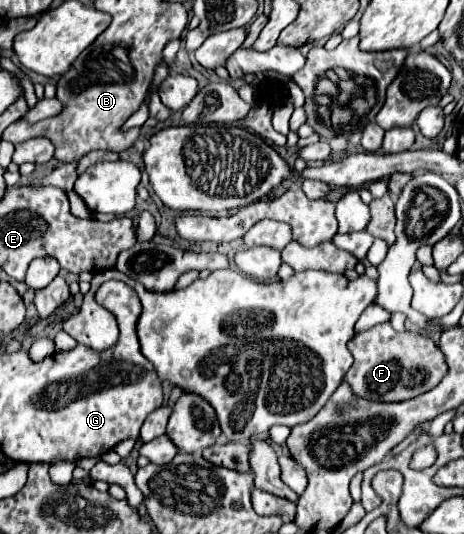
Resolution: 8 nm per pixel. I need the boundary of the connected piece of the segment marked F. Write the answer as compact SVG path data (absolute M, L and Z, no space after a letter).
M381 323L367 331L355 333L349 341L349 351L355 363L345 375L345 381L355 395L361 395L369 401L413 399L433 389L447 373L445 355L429 337L413 331L397 333L389 323Z

